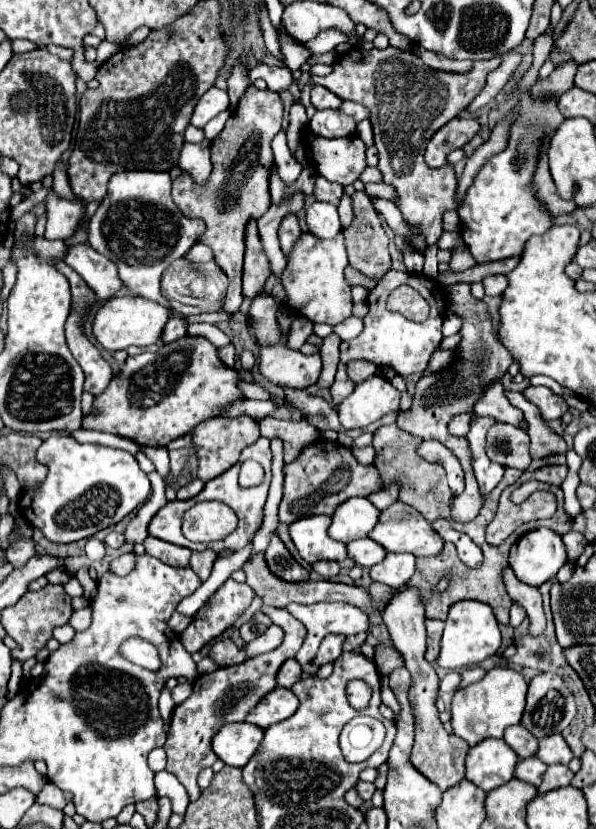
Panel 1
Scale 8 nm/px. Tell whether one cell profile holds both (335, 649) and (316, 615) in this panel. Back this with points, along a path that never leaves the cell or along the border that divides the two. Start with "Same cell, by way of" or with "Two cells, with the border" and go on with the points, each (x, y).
Two cells, with the border (312, 664), (312, 660), (317, 656), (321, 641), (323, 641), (323, 639), (328, 634), (340, 633), (346, 636)

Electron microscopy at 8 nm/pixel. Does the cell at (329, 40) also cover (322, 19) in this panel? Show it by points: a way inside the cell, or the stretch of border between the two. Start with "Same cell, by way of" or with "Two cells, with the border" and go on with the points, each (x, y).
Two cells, with the border (303, 44), (316, 39), (323, 31), (328, 30), (337, 30), (340, 34), (347, 37), (348, 42)

